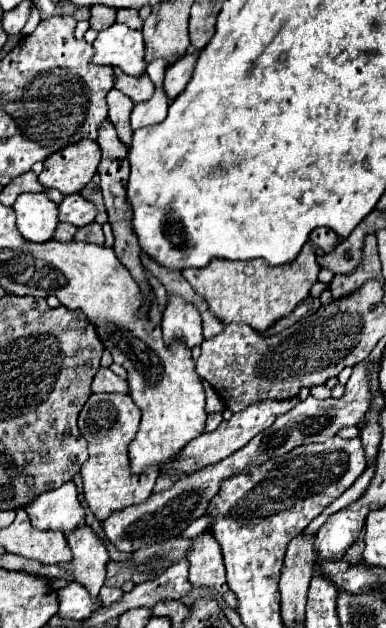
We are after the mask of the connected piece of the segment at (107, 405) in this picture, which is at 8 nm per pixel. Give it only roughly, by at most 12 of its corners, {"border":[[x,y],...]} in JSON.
{"border":[[90,395],[84,499],[104,521],[144,503],[160,471],[134,475],[140,425],[130,395]]}

